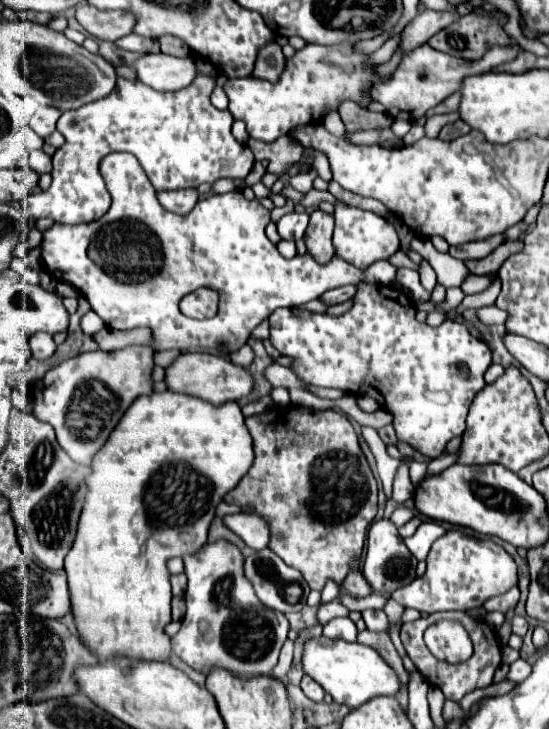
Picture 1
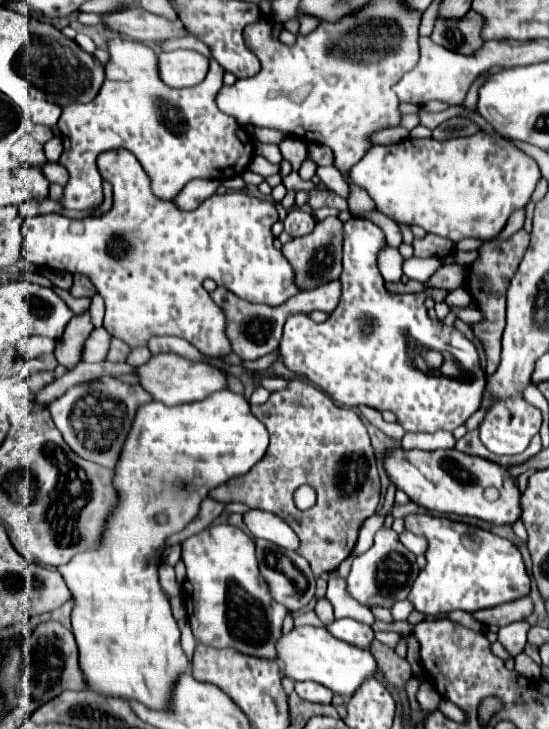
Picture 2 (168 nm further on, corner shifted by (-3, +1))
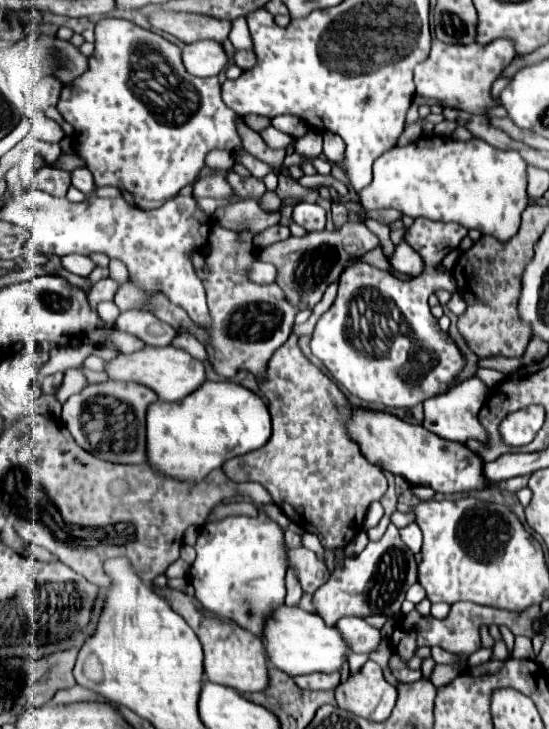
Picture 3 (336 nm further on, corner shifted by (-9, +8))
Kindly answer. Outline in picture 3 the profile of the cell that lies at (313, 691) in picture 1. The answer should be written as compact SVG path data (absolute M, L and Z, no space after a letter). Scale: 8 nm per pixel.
M316 672L306 676L294 676L294 682L306 690L334 690L340 682L340 672L332 672L332 674Z

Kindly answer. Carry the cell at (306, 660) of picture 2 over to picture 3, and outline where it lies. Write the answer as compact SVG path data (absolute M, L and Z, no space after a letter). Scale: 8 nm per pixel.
M282 604L282 608L278 606L272 612L272 616L266 620L262 642L268 662L278 670L286 672L288 676L340 670L348 654L348 646L336 628L328 628L318 614L306 612L298 606L288 608L286 604Z

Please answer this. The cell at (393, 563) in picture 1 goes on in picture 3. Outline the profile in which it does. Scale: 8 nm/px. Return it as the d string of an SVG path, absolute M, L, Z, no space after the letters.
M394 524L388 526L386 534L378 542L370 542L358 556L342 558L342 566L334 568L330 580L318 588L312 598L316 612L322 616L326 626L334 626L342 616L366 618L370 614L392 616L400 610L406 590L416 582L414 554L402 544L400 532Z

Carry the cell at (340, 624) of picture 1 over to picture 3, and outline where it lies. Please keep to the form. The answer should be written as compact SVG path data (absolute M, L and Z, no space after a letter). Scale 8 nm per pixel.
M342 618L336 622L336 630L342 632L342 638L346 644L350 644L352 652L370 654L382 640L380 630L362 618Z

